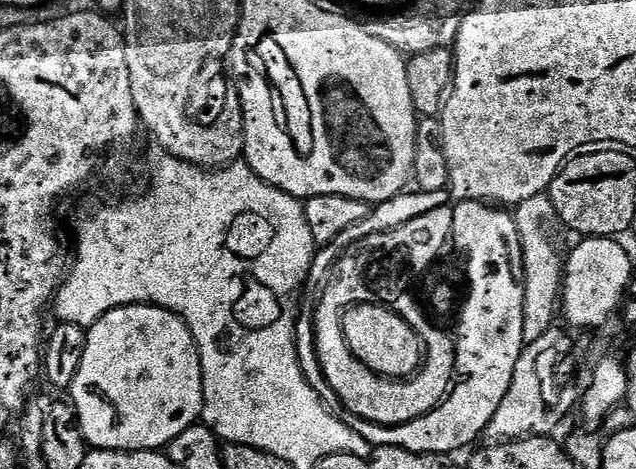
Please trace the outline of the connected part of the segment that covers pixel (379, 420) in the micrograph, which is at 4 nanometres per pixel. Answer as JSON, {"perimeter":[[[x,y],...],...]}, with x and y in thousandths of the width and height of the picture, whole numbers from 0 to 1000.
{"perimeter":[[[686,706],[682,723],[676,729],[676,748],[668,748],[667,778],[637,810],[601,806],[585,791],[575,797],[580,785],[569,789],[574,776],[557,780],[557,772],[550,772],[550,780],[544,780],[544,763],[538,763],[538,780],[531,780],[531,789],[544,789],[544,797],[519,797],[519,808],[511,812],[511,821],[538,855],[541,872],[558,883],[558,893],[585,900],[590,908],[627,908],[686,872],[708,838],[709,821],[717,806],[715,736],[715,723],[709,714],[706,721],[698,706]]]}

